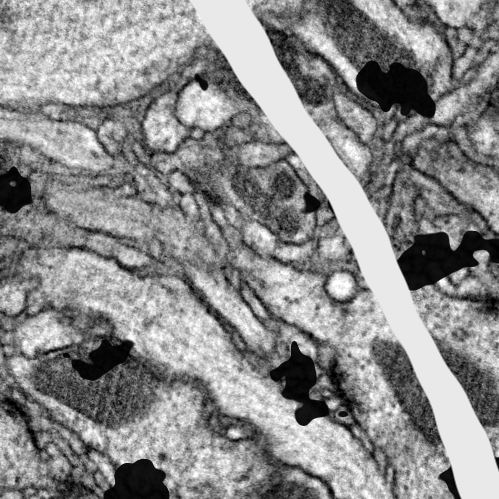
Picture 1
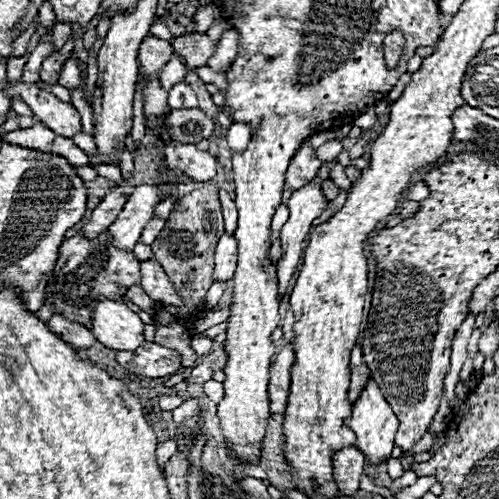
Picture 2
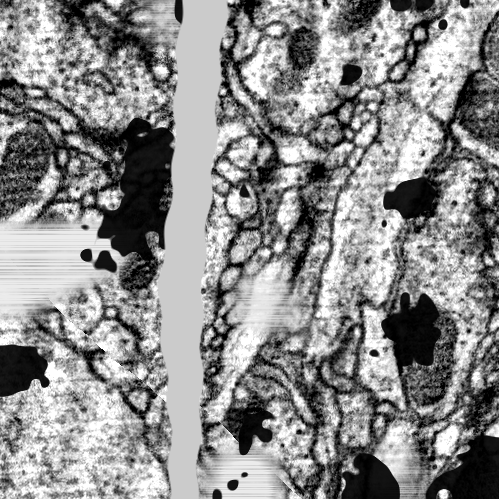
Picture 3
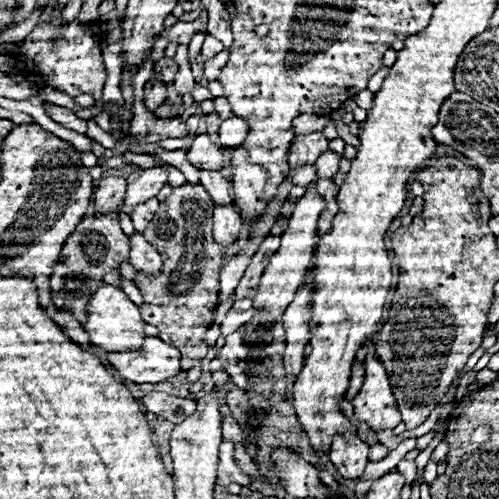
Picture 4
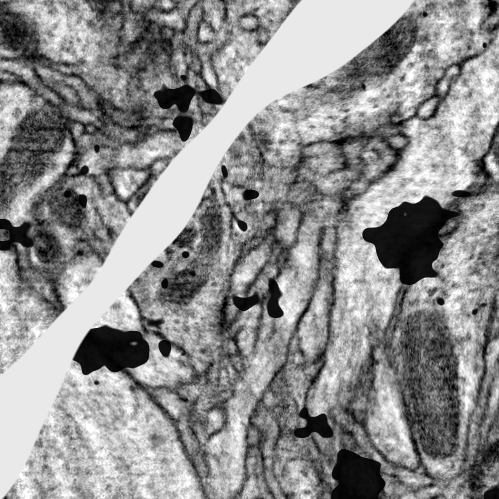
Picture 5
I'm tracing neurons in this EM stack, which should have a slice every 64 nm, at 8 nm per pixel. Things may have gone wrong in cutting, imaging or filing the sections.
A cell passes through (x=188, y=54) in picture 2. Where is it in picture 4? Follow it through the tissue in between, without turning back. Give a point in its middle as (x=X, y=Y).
(x=211, y=47)

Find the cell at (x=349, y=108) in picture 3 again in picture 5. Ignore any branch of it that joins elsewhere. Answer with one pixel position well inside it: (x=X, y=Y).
(x=352, y=147)

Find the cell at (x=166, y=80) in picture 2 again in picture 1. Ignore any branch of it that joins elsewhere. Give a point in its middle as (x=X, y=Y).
(x=450, y=227)

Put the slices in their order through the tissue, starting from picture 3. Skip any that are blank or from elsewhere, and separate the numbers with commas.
3, 5, 4, 1, 2

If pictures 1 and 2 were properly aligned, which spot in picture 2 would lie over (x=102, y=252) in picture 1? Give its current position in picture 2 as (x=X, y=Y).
(x=285, y=384)

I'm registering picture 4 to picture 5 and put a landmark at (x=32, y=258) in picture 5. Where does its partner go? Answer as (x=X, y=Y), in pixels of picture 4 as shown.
(x=53, y=286)

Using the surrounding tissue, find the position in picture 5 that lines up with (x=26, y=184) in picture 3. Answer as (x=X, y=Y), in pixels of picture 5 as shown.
(x=39, y=154)

